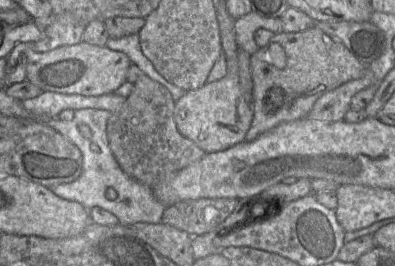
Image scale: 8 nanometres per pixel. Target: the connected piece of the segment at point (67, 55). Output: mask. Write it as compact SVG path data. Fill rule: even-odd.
M80 42L75 45L61 46L47 52L28 50L26 53L26 79L43 91L83 96L99 96L114 93L126 80L129 57L107 46Z

